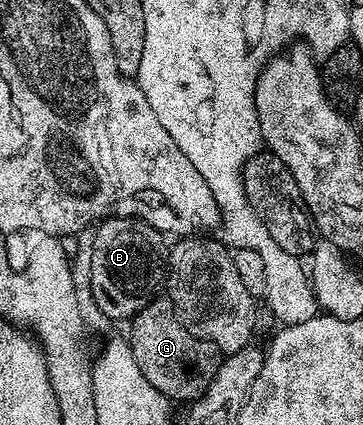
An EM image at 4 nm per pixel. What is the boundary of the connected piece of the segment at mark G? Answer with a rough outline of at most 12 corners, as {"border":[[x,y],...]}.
{"border":[[168,297],[133,316],[143,377],[189,405],[221,365]]}

